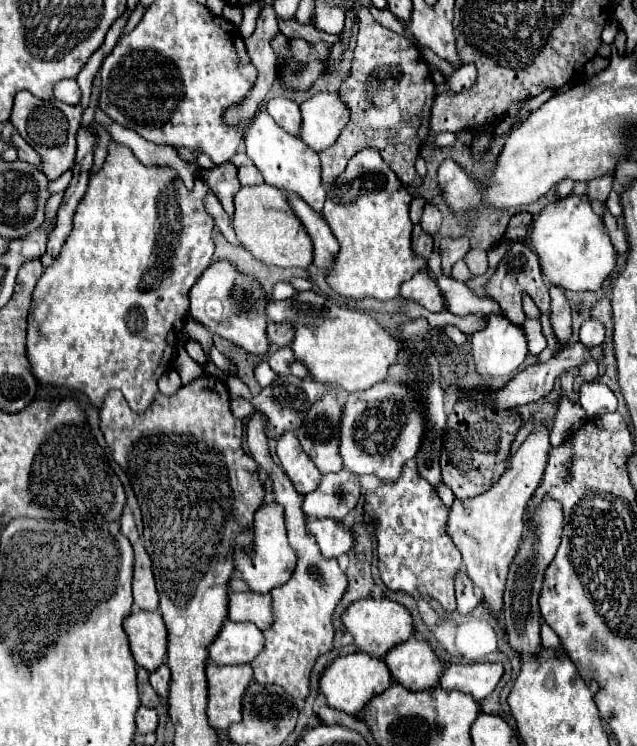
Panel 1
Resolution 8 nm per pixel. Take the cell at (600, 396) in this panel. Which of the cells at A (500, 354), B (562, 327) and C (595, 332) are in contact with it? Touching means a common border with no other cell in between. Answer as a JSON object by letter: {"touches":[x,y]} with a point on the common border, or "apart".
{"A":"apart","B":"apart","C":"apart"}

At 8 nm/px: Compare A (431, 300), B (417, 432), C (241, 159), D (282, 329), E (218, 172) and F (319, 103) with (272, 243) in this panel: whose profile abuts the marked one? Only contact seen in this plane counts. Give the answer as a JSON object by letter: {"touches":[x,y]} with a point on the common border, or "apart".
{"A":"apart","B":"apart","C":{"touches":[252,185]},"D":"apart","E":{"touches":[233,201]},"F":"apart"}

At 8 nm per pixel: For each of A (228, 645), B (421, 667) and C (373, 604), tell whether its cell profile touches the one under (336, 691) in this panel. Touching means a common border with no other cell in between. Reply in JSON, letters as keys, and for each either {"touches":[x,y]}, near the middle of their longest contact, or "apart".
{"A":"apart","B":{"touches":[389,668]},"C":{"touches":[370,654]}}

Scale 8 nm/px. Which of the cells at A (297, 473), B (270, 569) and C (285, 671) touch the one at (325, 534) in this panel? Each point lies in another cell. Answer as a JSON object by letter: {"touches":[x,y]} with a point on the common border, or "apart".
{"A":"apart","B":"apart","C":{"touches":[316,542]}}

